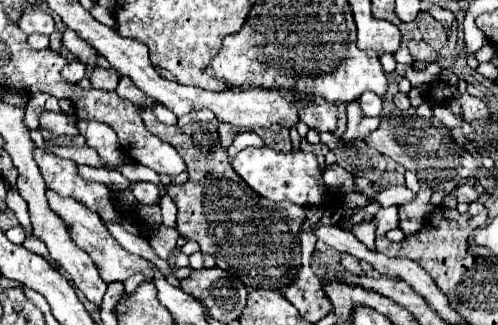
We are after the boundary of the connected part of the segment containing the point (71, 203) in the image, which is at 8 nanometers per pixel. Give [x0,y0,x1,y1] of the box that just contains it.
[46,190,152,282]

